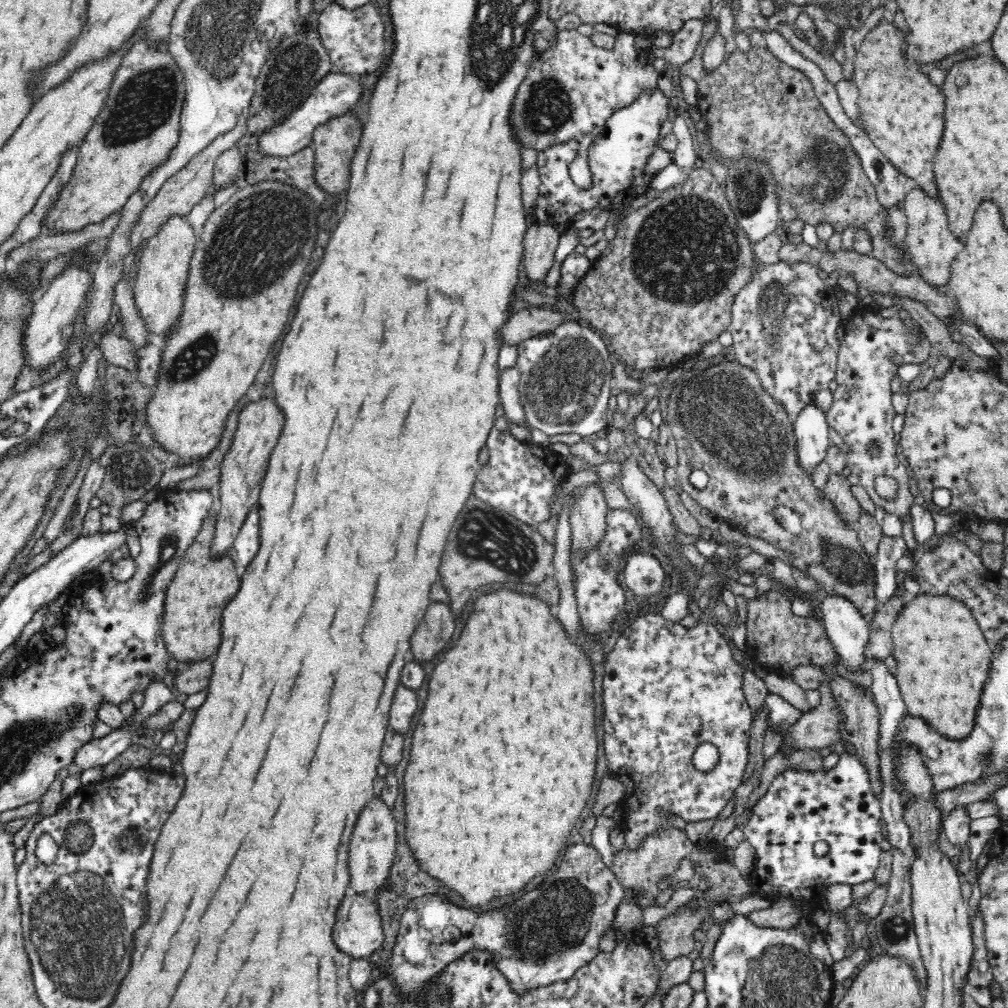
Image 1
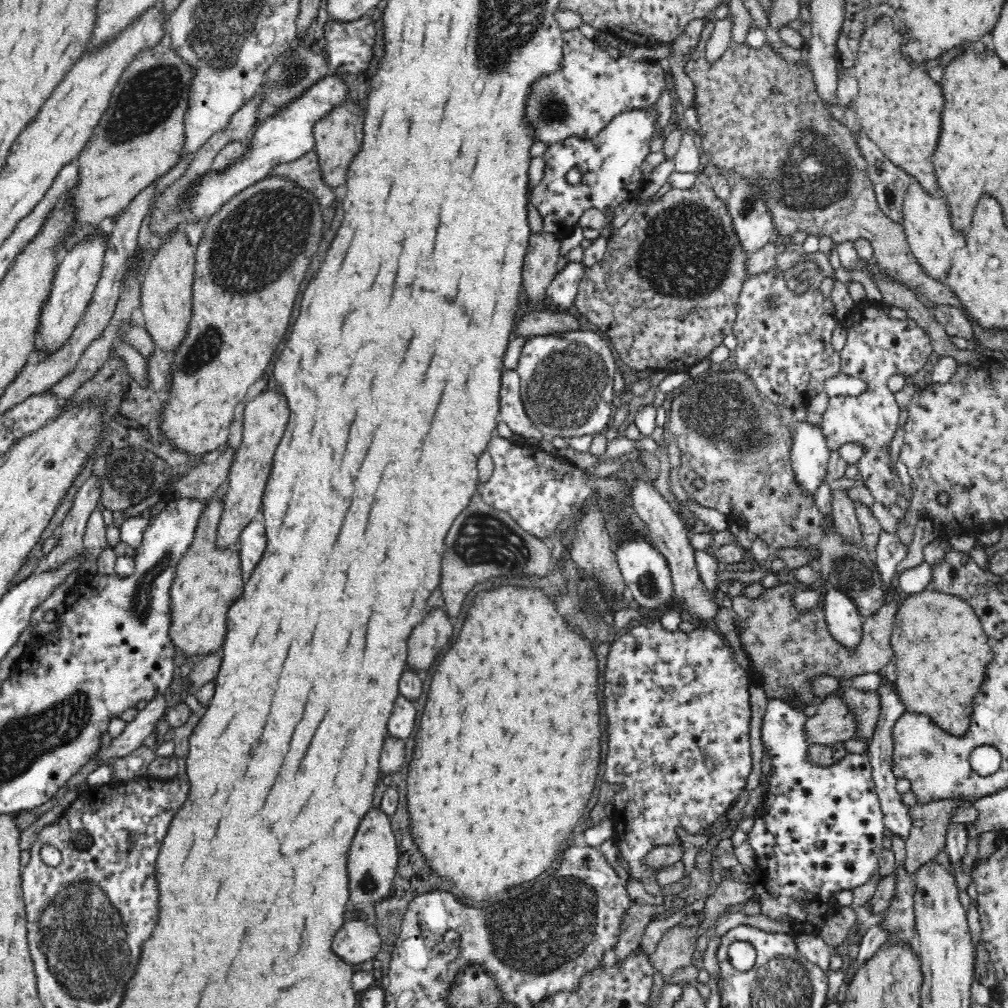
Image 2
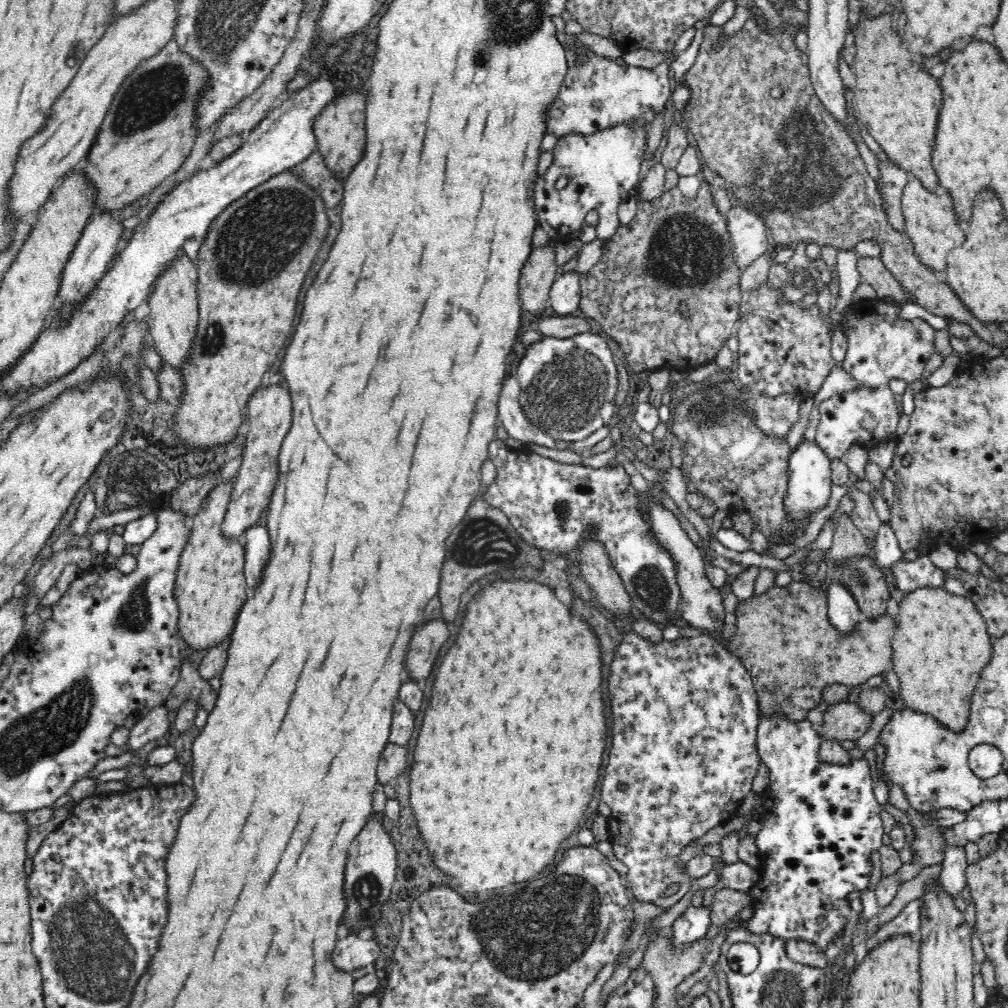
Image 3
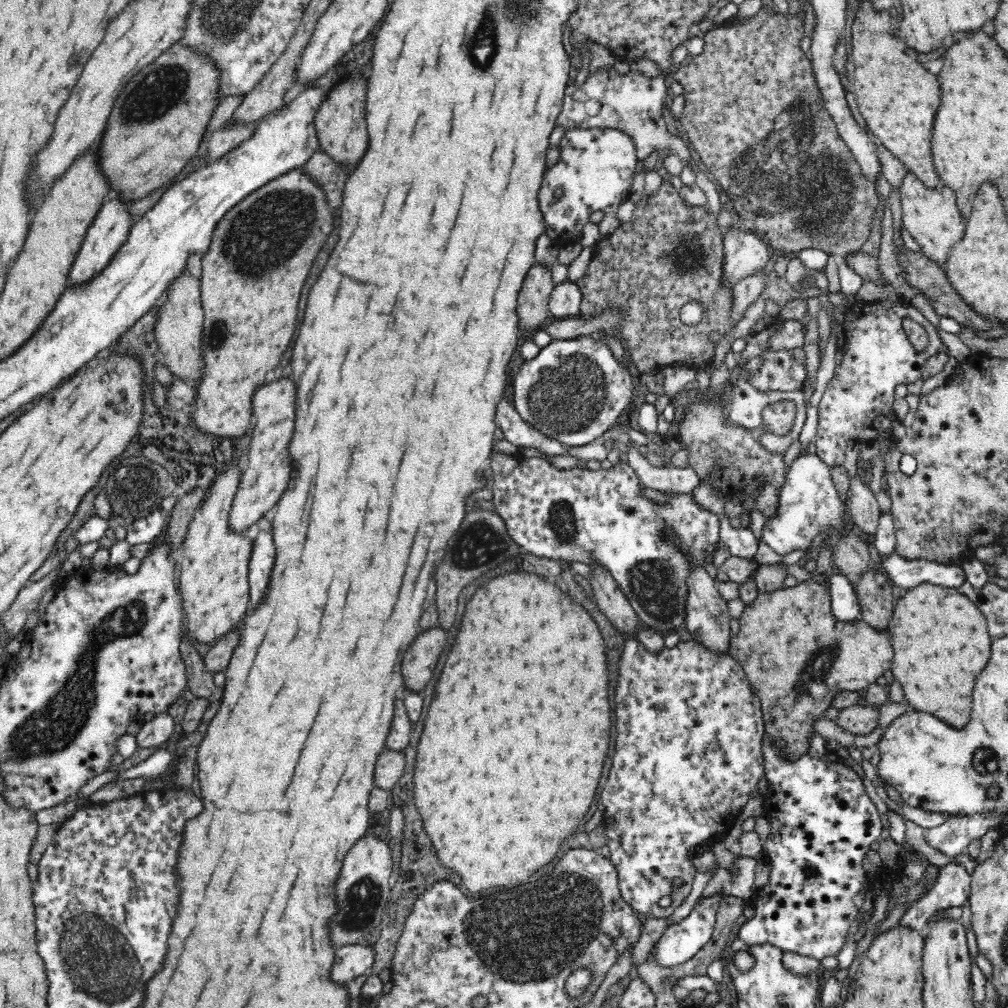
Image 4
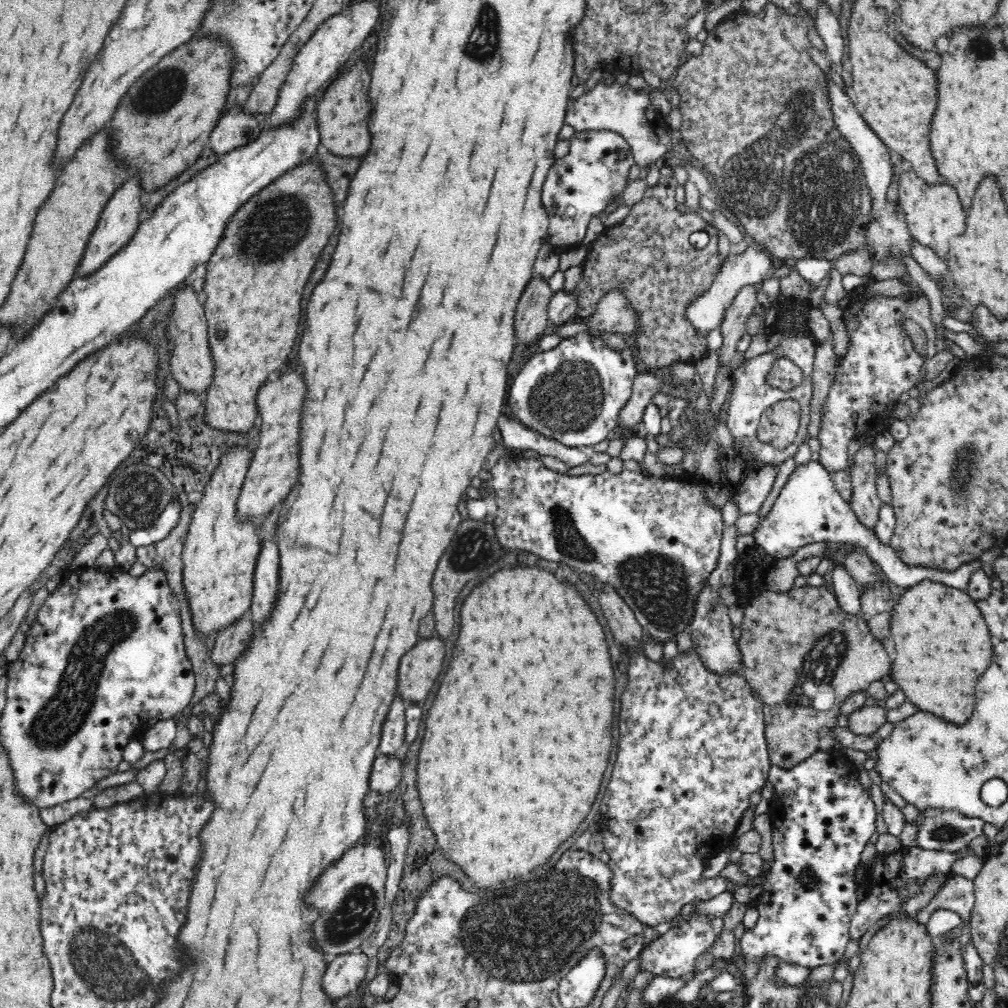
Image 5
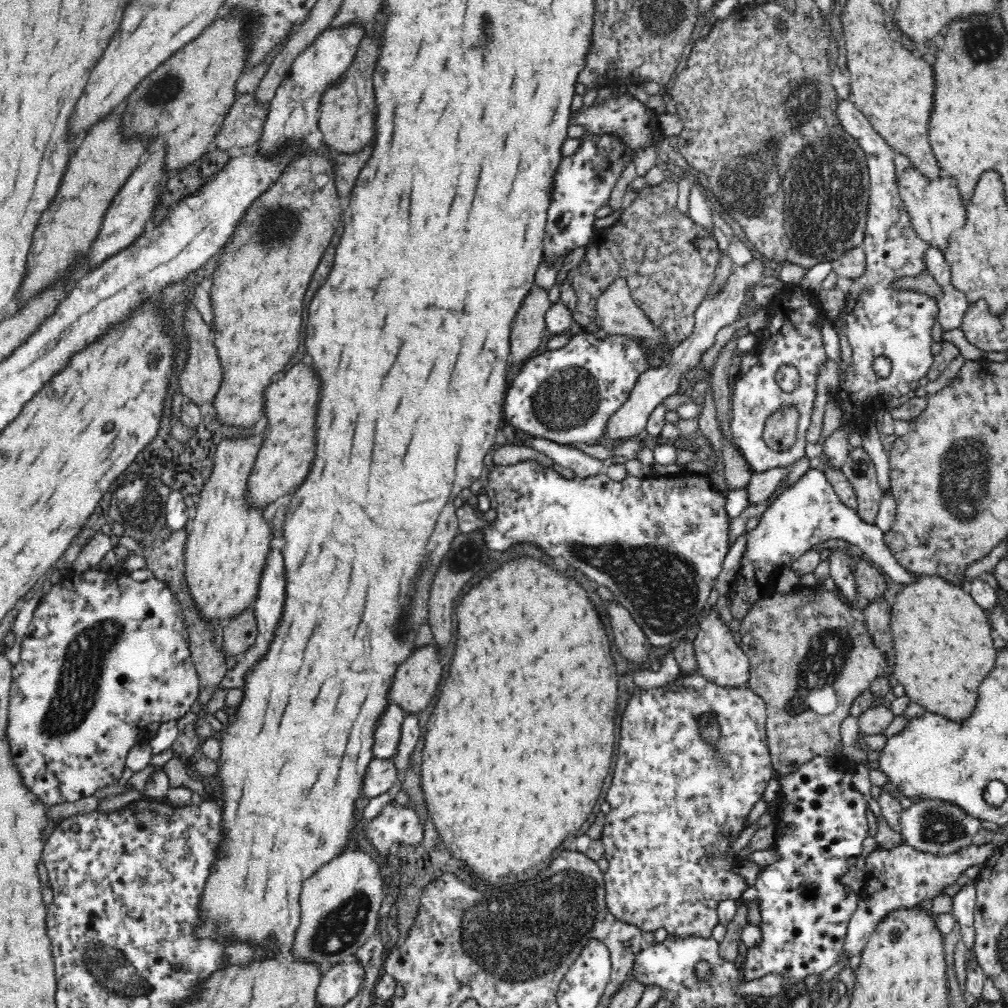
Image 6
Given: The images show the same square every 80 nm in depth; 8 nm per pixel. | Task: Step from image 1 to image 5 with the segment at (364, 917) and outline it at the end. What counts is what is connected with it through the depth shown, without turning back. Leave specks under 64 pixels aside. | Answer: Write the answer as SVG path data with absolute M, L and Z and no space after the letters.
M361 951L336 956L332 958L324 974L322 991L330 999L334 999L334 1002L354 994L366 976L366 970L368 970L368 956Z

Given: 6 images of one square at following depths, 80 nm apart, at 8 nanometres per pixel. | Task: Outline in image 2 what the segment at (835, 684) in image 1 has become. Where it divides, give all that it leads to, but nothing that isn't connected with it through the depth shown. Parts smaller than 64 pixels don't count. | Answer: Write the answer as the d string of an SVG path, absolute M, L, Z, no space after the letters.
M842 688L841 700L852 709L857 723L858 739L872 739L882 712L882 701L878 692L865 692L853 688Z

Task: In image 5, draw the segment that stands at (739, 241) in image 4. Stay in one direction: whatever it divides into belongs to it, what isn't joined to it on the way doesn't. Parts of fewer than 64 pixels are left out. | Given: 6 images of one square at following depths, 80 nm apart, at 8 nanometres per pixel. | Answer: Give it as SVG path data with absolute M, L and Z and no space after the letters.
M749 246L742 256L728 256L722 272L717 274L712 286L700 298L688 305L686 309L687 319L697 330L699 338L707 338L708 334L715 329L721 329L721 324L727 317L727 310L738 296L740 289L748 285L759 286L764 281L764 277L769 275L775 262L766 250L763 252L756 250L758 250L756 246Z

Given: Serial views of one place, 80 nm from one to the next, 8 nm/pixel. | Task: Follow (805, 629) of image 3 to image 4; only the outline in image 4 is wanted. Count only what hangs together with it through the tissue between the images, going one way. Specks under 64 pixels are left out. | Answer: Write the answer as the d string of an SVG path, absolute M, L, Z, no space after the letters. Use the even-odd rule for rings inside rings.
M823 580L815 583L798 582L795 587L759 593L753 602L746 604L739 618L741 629L729 644L729 655L744 669L747 680L761 701L765 735L779 750L777 754L789 761L798 760L810 752L812 738L820 736L814 731L814 723L817 719L824 719L823 713L828 709L822 708L828 698L812 692L810 682L822 684L836 698L840 692L857 692L876 683L878 678L889 676L892 646L886 632L876 631L862 617L856 621L840 622L832 609L831 594ZM798 690L812 696L814 704L808 706L806 696L798 694Z

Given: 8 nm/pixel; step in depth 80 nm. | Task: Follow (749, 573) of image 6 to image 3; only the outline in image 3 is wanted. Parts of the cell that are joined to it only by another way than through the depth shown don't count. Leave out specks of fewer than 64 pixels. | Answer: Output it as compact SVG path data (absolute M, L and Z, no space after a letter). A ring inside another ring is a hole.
M805 439L797 446L790 455L788 467L788 490L784 496L784 513L790 523L790 532L776 530L768 540L770 544L792 545L803 536L810 524L810 517L816 512L826 508L830 500L830 491L833 486L831 480L831 462L826 453L815 442L807 442ZM926 554L900 558L896 564L890 566L890 569L892 576L894 575L897 580L898 589L904 593L924 586L940 588L947 577L947 571L934 565Z

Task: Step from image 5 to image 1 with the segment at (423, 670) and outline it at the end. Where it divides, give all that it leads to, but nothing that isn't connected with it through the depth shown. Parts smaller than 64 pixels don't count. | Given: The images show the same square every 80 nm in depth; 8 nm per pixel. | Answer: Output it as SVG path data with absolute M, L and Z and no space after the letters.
M434 602L428 606L428 612L418 626L418 632L412 636L412 656L416 662L428 662L438 652L446 648L450 638L454 636L454 618L450 605Z

